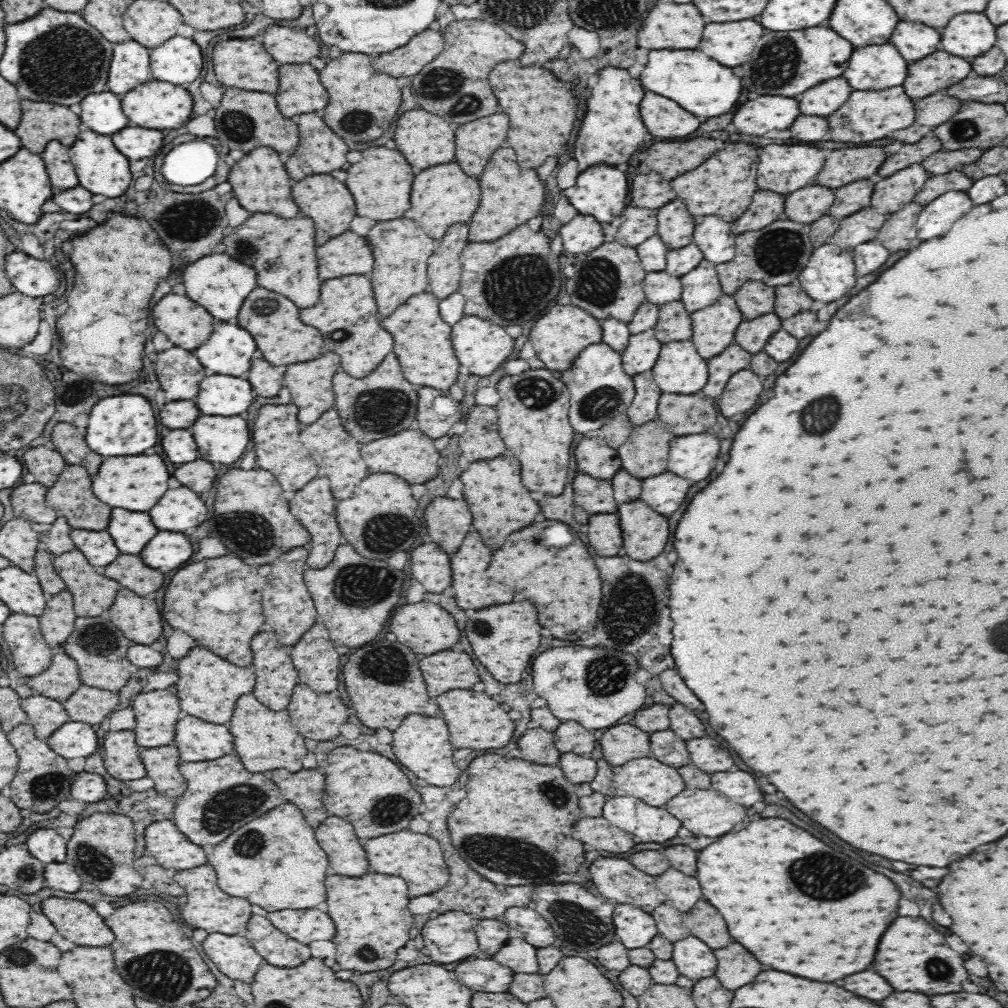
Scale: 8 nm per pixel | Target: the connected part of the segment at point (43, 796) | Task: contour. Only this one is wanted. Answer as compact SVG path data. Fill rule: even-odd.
M27 722L19 724L7 733L7 737L18 755L18 770L12 782L1 790L2 794L8 795L18 808L38 814L44 814L60 802L71 799L70 784L74 780L74 771L68 767L62 755L51 749L47 741L35 735L32 725Z

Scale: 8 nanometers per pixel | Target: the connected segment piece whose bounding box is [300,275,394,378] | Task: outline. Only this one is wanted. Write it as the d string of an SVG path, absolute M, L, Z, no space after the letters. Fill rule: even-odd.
M350 275L346 278L332 278L322 284L320 300L316 306L300 310L304 324L318 328L324 334L324 348L340 354L344 372L354 378L368 376L384 358L392 352L392 334L388 334L378 320L378 310L372 294L372 284L368 275ZM344 330L348 334L344 340L332 340L332 332Z

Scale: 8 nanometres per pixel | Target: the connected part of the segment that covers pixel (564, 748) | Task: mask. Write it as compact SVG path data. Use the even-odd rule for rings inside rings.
M572 720L561 722L552 733L555 747L560 753L573 752L587 756L596 746L596 738L592 731L586 730L578 722L572 722Z

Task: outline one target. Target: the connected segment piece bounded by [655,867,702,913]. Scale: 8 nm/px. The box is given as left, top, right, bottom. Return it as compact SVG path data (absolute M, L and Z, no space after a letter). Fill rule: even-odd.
M670 867L655 878L659 889L667 897L667 902L683 913L690 910L698 900L702 900L698 880L692 876L686 876Z

